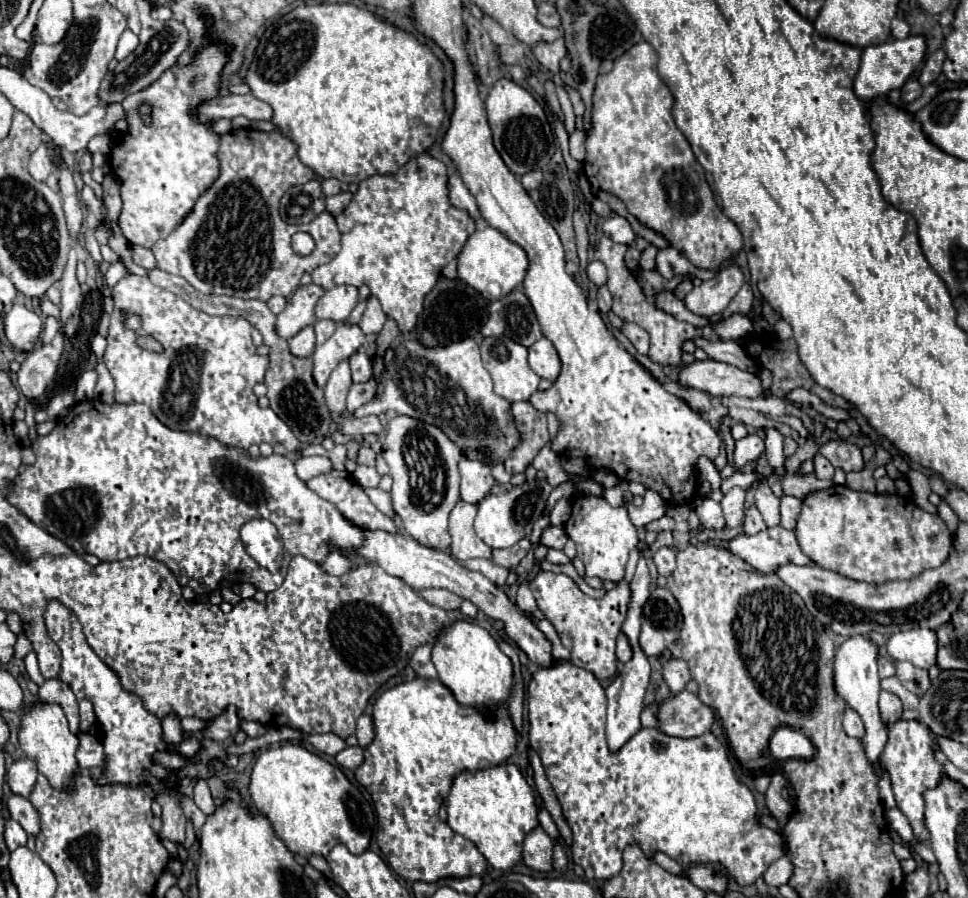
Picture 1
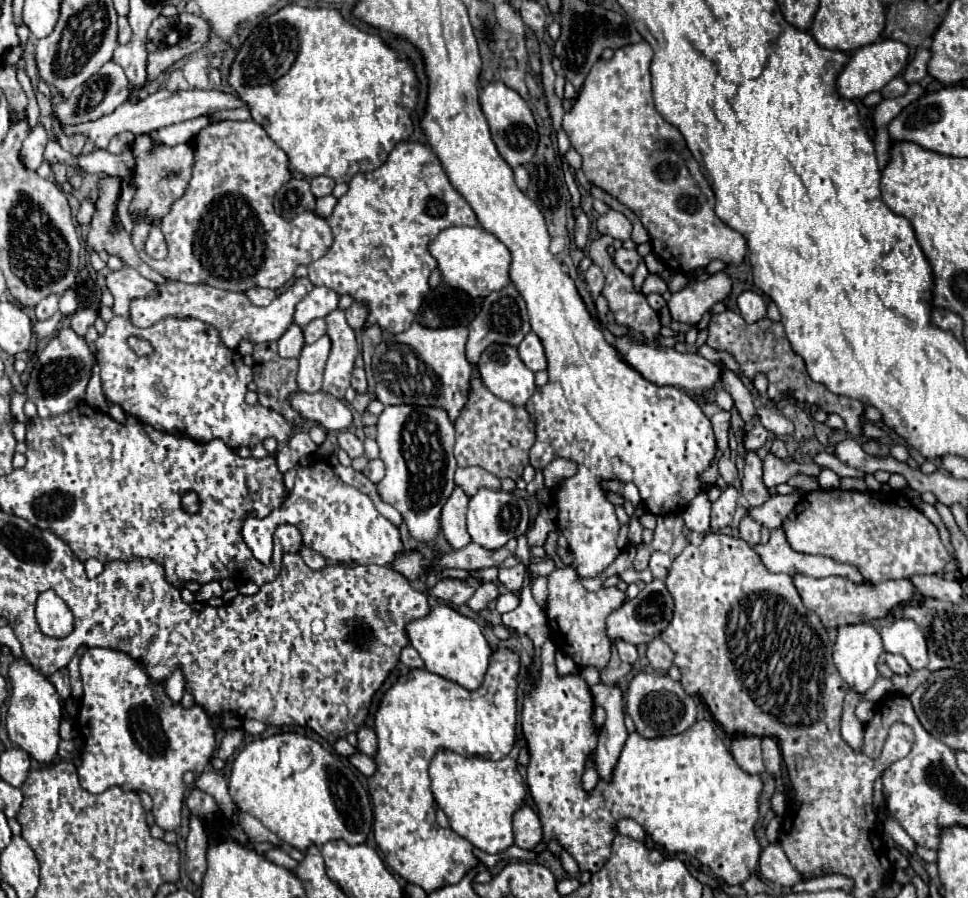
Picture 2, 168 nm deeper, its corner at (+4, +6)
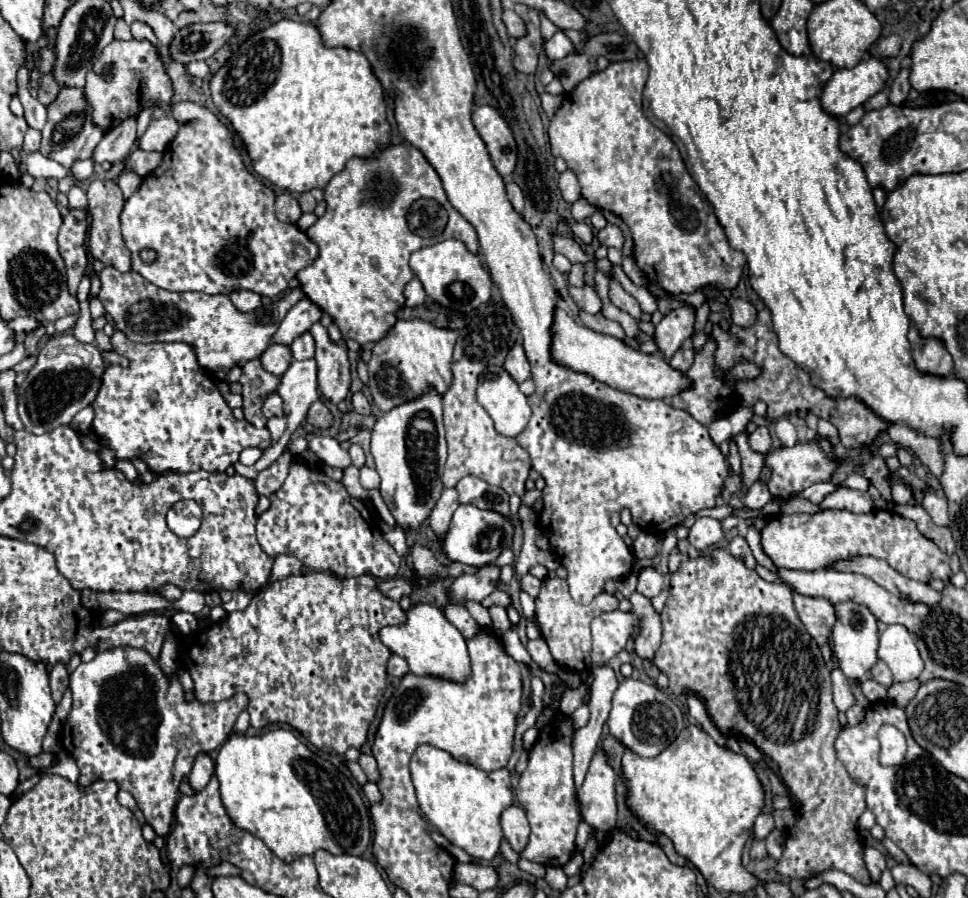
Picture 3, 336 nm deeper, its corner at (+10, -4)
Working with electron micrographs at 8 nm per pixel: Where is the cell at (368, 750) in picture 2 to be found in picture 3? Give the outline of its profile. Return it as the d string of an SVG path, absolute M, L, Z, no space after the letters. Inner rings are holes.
M362 753L360 759L358 759L358 763L364 769L364 773L368 775L368 781L372 781L372 783L378 783L380 781L380 773L378 773L378 767L376 767L376 759L372 755Z

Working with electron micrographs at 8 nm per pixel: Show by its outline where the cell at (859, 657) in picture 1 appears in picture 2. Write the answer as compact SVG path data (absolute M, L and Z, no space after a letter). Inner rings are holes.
M870 623L838 627L838 639L834 643L834 665L850 691L866 693L874 685L874 681L878 679L876 663L878 663L878 657L882 655L882 651L884 651L882 639Z

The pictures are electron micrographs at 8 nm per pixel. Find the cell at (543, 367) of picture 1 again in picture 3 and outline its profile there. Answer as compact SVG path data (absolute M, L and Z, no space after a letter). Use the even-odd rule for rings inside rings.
M518 341L518 343L510 349L510 353L506 355L504 369L510 373L510 377L512 377L516 383L522 383L522 381L526 381L526 379L532 377L530 365L528 365L528 359L526 359L526 353L524 353L520 341Z

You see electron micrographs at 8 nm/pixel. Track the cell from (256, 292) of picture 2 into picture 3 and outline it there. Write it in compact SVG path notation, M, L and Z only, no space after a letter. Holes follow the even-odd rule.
M238 289L238 291L232 291L228 297L234 303L234 307L240 311L254 311L260 307L260 295L256 295L254 291Z

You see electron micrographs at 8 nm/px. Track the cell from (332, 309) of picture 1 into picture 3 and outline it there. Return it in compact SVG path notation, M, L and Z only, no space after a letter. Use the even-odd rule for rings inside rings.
M300 299L284 317L280 323L278 331L272 335L272 343L282 343L290 345L296 337L306 333L318 319L322 317L322 311L310 301L310 299Z

